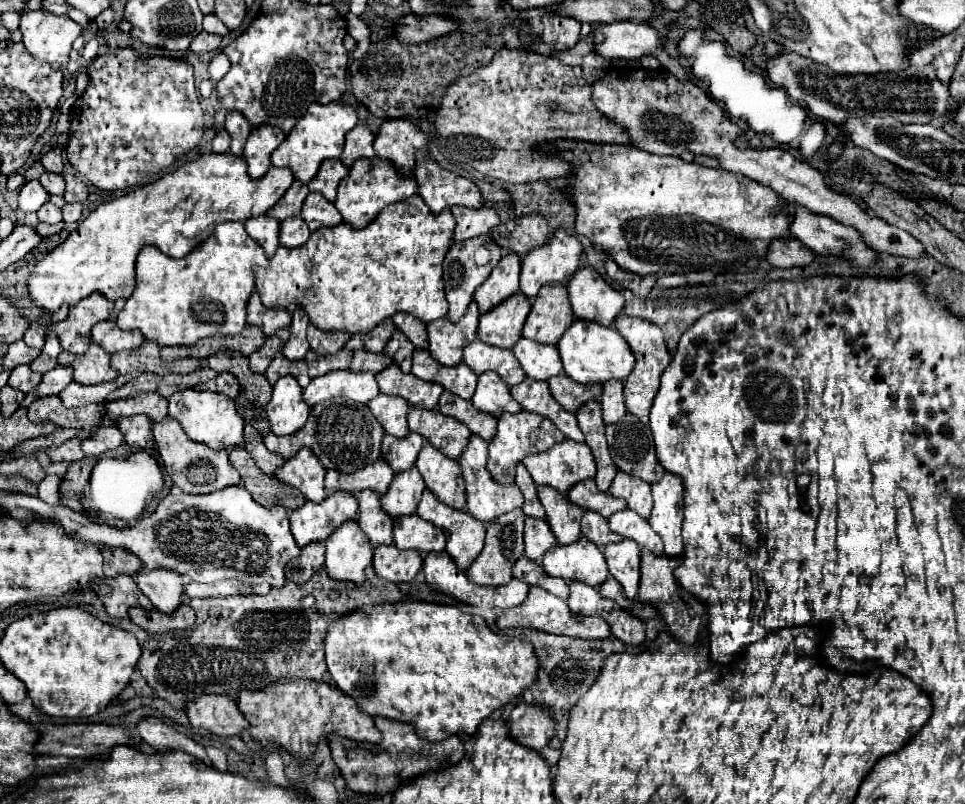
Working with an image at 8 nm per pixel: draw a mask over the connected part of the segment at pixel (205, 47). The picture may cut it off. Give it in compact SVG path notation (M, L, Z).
M200 32L200 34L192 40L190 50L196 52L196 54L208 54L208 52L220 48L220 46L222 46L222 36L218 36L218 34L208 34L208 32Z

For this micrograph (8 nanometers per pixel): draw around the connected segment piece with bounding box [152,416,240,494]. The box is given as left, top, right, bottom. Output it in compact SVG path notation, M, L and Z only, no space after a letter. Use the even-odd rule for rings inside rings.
M166 416L164 420L154 422L152 434L154 434L154 442L156 442L156 448L160 452L160 458L164 462L166 472L170 474L174 484L180 486L184 492L206 494L206 492L214 492L218 488L240 482L238 470L234 470L234 466L228 460L228 452L224 448L222 450L212 450L210 446L206 446L202 442L190 440L188 434L178 424L178 420Z

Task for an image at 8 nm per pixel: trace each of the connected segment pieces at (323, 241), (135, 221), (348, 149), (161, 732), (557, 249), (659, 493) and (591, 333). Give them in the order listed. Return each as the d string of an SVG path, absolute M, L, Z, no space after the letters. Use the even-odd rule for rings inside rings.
M414 194L410 200L390 204L366 228L350 228L340 222L332 228L322 228L310 234L308 242L300 248L278 246L276 254L268 258L268 266L254 266L256 290L266 306L302 306L310 322L322 330L346 330L350 334L370 332L384 318L396 312L408 312L422 322L444 318L448 302L442 284L442 260L454 236L454 216L450 210L432 214L424 200Z
M232 152L202 154L200 158L186 162L178 170L164 174L160 180L140 186L134 192L118 196L110 202L104 202L94 212L90 212L88 218L80 222L80 226L74 232L70 232L70 236L58 248L54 248L50 254L38 260L28 280L30 296L46 312L56 312L62 304L74 306L92 292L102 292L110 300L128 298L134 290L134 262L142 246L152 244L172 258L182 258L192 248L196 248L198 242L206 240L206 236L210 236L216 224L228 220L244 222L250 216L266 214L268 208L272 208L274 202L278 202L280 196L290 188L292 182L294 176L290 168L270 166L266 176L254 180L246 172L246 162L242 156L236 156Z
M356 124L346 134L344 152L340 156L342 164L346 164L350 168L354 164L354 160L358 160L358 158L372 158L374 156L372 144L374 144L374 134L364 124Z
M148 716L148 718L142 718L136 728L138 728L140 738L148 746L152 746L154 750L158 750L158 752L164 752L164 748L182 750L182 752L188 752L190 756L194 756L196 760L202 760L204 764L210 764L212 766L212 762L206 756L204 748L200 744L196 744L194 740L190 740L188 736L180 734L174 726L168 726L162 720Z
M554 230L550 242L522 256L520 292L534 298L546 282L566 282L580 268L582 244L566 230Z
M666 472L662 480L652 484L654 508L648 518L650 526L660 534L664 540L664 554L680 556L684 550L682 544L682 498L684 498L684 484L672 472Z
M574 320L574 324L558 342L558 350L562 356L564 372L580 384L606 382L612 378L624 380L634 368L634 354L630 346L626 346L626 340L614 328L602 328L600 324L592 324L588 320Z

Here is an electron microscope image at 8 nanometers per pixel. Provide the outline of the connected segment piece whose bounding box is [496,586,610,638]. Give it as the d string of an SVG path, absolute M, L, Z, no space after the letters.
M530 586L528 598L522 606L514 608L514 614L504 614L500 612L500 616L496 618L498 628L510 628L510 626L526 626L526 628L536 628L542 632L550 632L550 634L564 634L564 636L578 636L578 638L606 638L610 636L610 626L606 624L606 620L598 618L598 616L574 616L566 604L566 600L550 596L550 592L546 592L544 588L538 586Z

